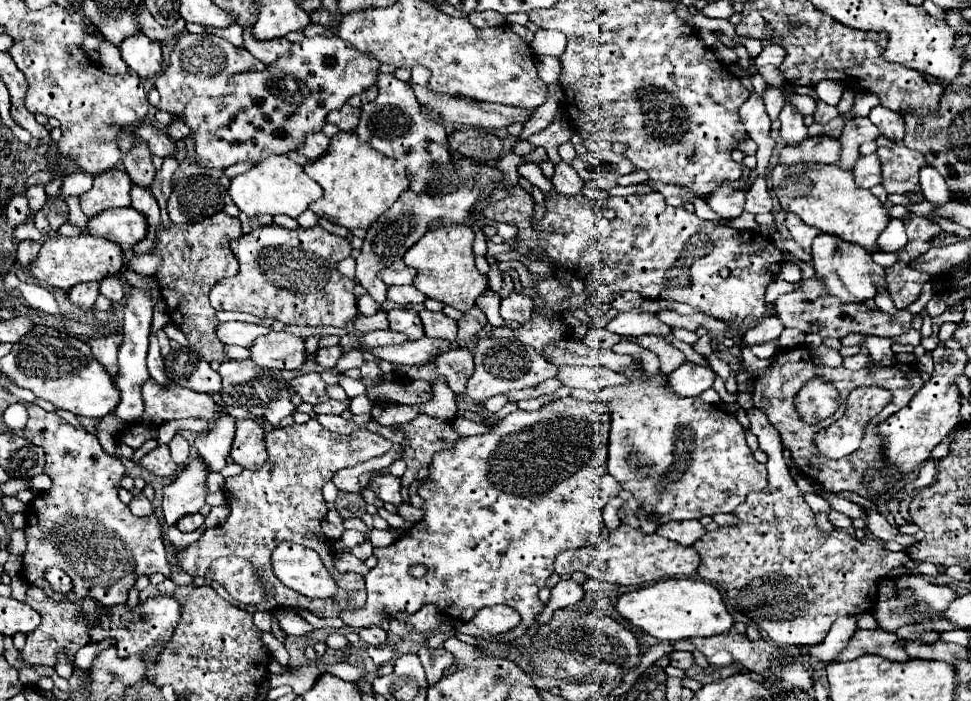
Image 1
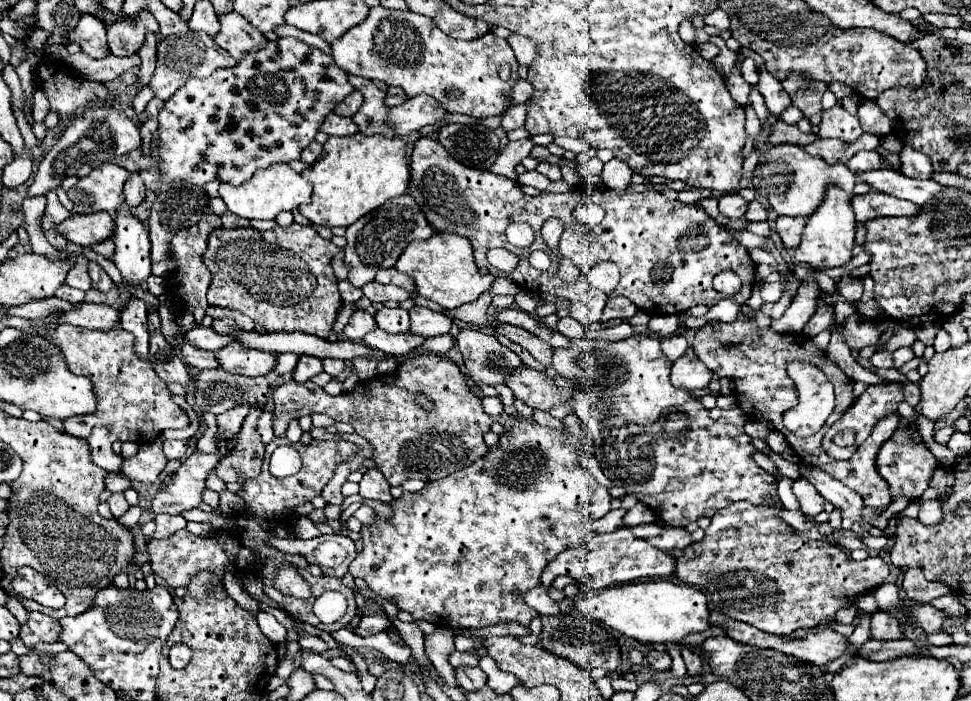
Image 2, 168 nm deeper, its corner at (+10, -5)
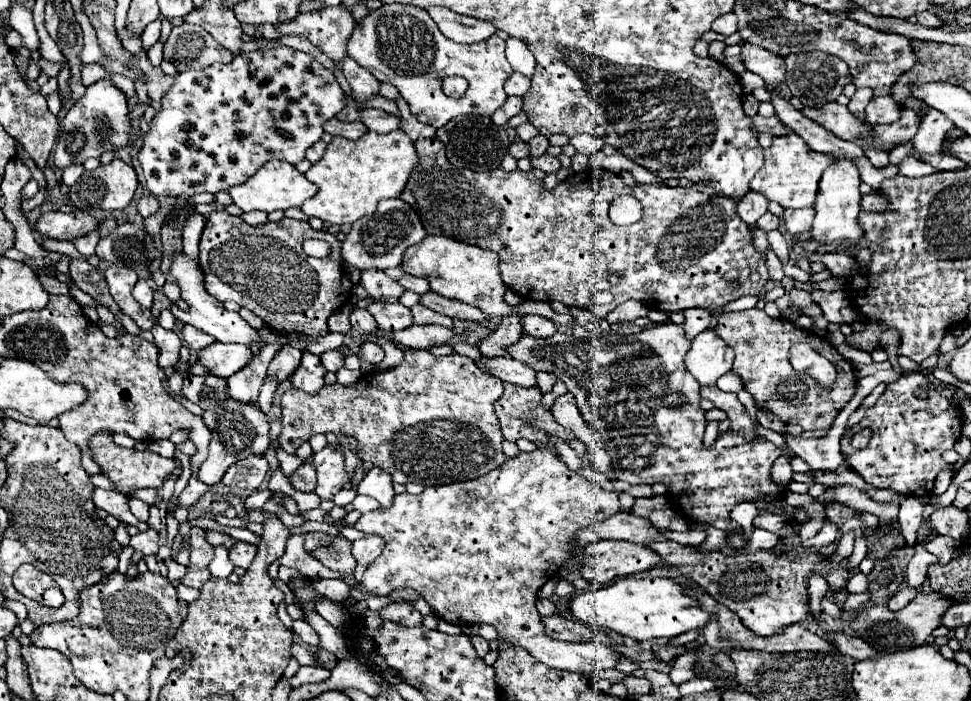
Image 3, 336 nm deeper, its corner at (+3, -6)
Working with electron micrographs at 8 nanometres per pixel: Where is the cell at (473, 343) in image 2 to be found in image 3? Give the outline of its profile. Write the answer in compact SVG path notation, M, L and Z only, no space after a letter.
M510 315L510 317L502 317L500 327L492 335L488 335L480 343L476 343L476 347L478 347L480 355L486 357L486 359L490 359L490 357L506 357L506 349L510 345L514 345L520 337L522 337L520 317Z

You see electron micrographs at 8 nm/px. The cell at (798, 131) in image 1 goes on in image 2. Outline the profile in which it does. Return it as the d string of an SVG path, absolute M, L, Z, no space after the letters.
M757 68L757 72L759 72L757 88L759 88L759 92L765 98L765 104L767 104L769 112L773 112L779 118L779 112L783 112L791 104L791 98L783 90L781 80L775 78L773 74L769 74L767 68Z

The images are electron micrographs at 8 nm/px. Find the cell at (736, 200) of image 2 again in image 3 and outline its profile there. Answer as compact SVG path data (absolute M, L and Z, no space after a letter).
M748 191L740 201L738 201L738 215L744 223L748 225L754 225L764 213L766 213L766 207L768 207L768 199L760 193L754 193L754 191Z

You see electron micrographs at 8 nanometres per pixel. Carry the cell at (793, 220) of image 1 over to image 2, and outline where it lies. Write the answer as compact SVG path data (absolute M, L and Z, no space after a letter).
M777 216L777 232L785 248L797 248L801 242L801 232L805 228L805 218L801 216Z

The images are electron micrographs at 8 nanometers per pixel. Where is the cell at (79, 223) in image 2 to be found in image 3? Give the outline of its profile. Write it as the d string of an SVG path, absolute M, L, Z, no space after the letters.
M46 211L38 219L38 233L48 235L50 239L58 241L74 241L86 233L92 233L98 229L98 221L90 213L74 211L74 213L62 213L62 211Z

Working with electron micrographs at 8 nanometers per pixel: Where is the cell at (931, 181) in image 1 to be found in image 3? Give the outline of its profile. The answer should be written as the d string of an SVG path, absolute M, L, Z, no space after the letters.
M928 109L928 113L924 115L918 133L914 135L912 143L914 143L914 151L918 155L934 155L940 153L942 149L942 141L946 137L946 131L950 131L954 127L954 123L950 123L950 119L934 109Z

